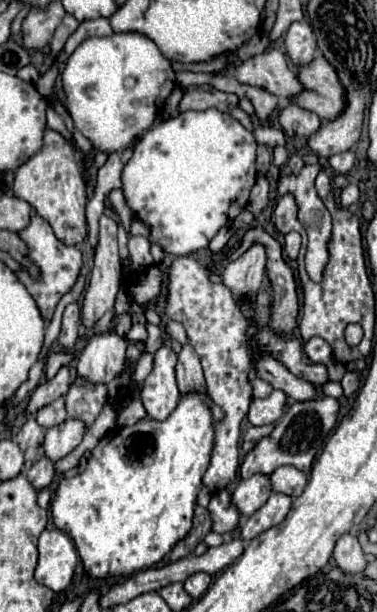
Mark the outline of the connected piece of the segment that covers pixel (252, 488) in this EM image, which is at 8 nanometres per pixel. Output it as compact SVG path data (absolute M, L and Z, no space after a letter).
M254 475L250 479L242 479L236 485L232 493L232 503L240 511L240 515L250 517L268 501L270 493L272 493L270 479L266 475Z

